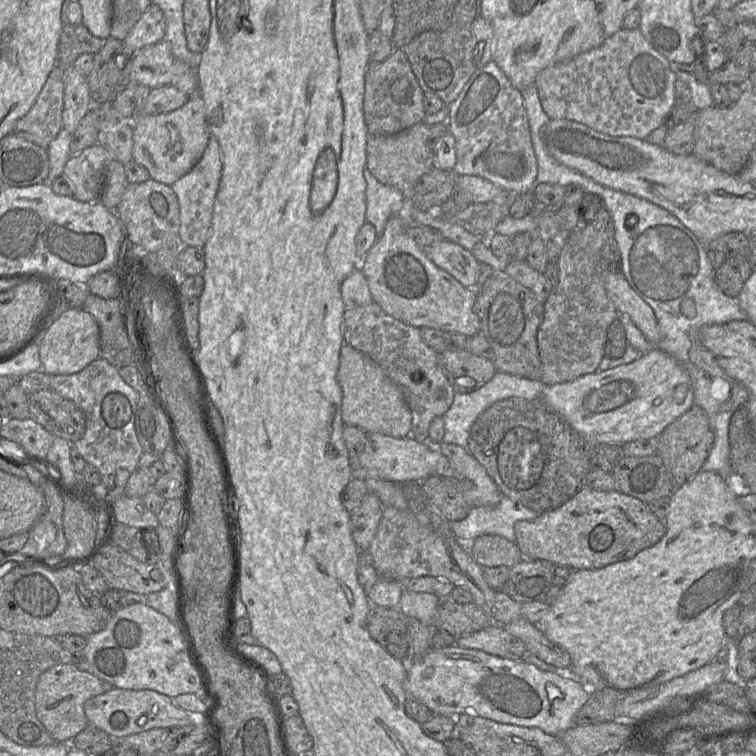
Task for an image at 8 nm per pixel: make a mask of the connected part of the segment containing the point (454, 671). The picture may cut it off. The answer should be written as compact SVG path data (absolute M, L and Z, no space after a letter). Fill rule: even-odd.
M456 644L430 648L421 658L409 662L403 687L407 699L426 705L435 715L458 716L469 713L503 724L537 727L553 736L560 736L574 725L576 714L588 701L591 693L586 685L574 677L563 677L523 660L501 658Z

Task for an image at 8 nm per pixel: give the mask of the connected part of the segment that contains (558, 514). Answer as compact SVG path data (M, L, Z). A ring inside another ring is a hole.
M584 486L560 507L540 513L531 521L514 524L515 543L525 559L541 559L574 570L600 569L633 558L638 552L656 544L666 533L665 521L658 519L647 504L617 490L602 491Z

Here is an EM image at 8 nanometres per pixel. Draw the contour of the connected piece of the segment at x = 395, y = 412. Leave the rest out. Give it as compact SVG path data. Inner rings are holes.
M345 342L340 350L337 381L342 389L341 415L345 425L395 438L411 435L412 414L401 389L375 361Z

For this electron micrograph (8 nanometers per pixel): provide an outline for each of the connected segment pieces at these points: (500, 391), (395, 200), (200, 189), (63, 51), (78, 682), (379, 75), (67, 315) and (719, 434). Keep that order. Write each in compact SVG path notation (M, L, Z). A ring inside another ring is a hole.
M497 372L493 378L481 388L470 393L455 393L449 410L442 416L445 425L443 441L445 443L467 446L471 427L477 417L497 401L510 397L520 397L527 400L538 399L543 395L546 385L540 380L530 380L524 377Z
M365 165L363 176L366 180L366 222L371 223L380 237L388 219L400 214L404 207L404 196L393 186L380 183Z
M214 136L199 162L184 176L171 185L179 204L179 240L183 246L204 247L210 232L215 198L222 173L221 147Z
M64 24L58 42L57 66L73 65L76 58L84 53L97 53L104 40L94 36L81 24Z
M57 664L43 672L37 680L36 716L56 741L70 743L89 724L83 709L84 703L102 693L101 679L91 672L81 671L73 664Z
M395 48L383 61L370 61L365 74L363 103L368 134L395 135L423 122L426 116L423 97L423 91L401 48Z
M69 308L38 341L42 370L49 375L75 374L100 357L100 332L94 317L82 308Z
M530 85L520 92L537 161L535 183L560 184L564 187L575 184L581 187L584 193L589 192L601 197L604 208L613 220L614 240L622 257L622 274L631 288L652 308L660 331L660 341L652 344L627 314L620 313L619 320L623 324L628 342L625 354L618 359L604 356L596 372L632 363L654 348L659 348L676 359L690 377L694 404L705 411L715 434L713 446L702 470L716 472L735 486L736 477L730 465L728 429L734 412L747 404L748 391L724 372L712 353L703 345L700 331L706 325L747 320L747 314L740 307L738 298L727 296L718 288L714 280L715 269L706 254L707 248L673 214L643 198L602 186L557 162L549 154L542 138L542 128L550 118L542 109L535 85Z

